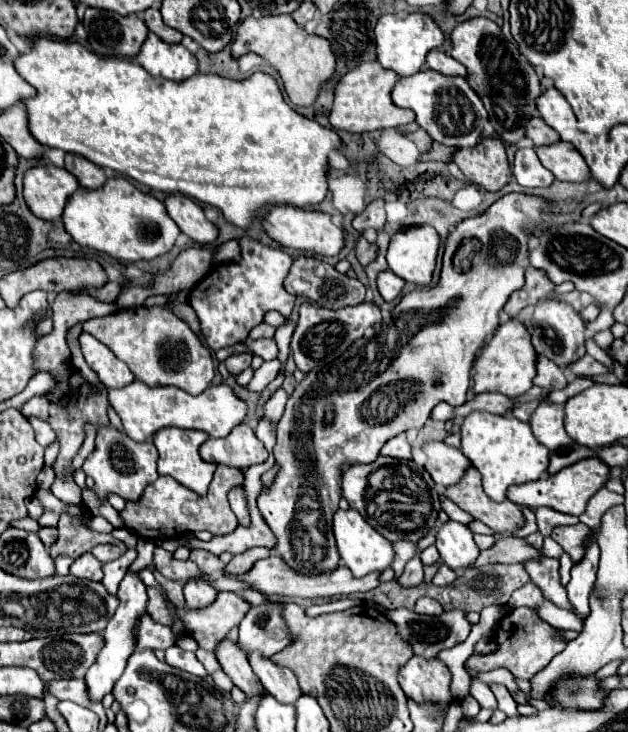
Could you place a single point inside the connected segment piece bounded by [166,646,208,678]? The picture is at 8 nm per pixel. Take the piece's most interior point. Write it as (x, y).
(186, 661)

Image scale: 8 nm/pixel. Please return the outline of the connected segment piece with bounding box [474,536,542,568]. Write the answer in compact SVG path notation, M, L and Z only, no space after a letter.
M500 536L492 548L480 552L478 560L474 562L474 568L486 566L486 564L514 564L514 562L524 562L526 558L538 558L538 556L542 556L542 552L530 548L522 538Z

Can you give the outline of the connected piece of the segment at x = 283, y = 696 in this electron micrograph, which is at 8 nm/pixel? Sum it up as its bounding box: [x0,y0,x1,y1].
[248,652,302,704]

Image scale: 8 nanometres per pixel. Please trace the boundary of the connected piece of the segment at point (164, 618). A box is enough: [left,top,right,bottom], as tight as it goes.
[148,586,174,626]

